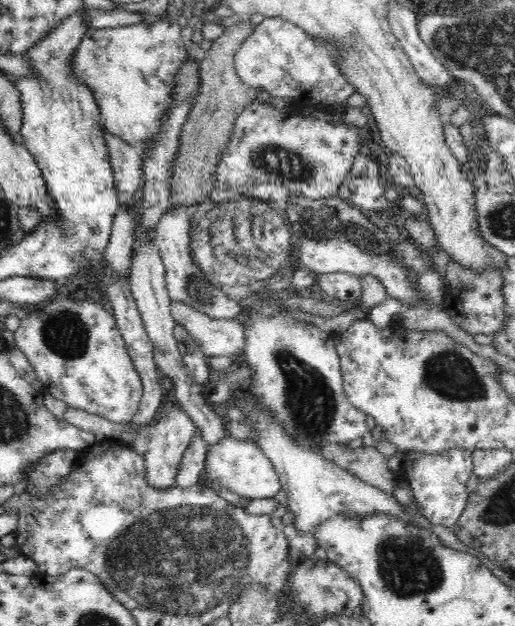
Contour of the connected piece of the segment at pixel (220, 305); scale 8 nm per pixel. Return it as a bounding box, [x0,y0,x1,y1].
[153,206,243,319]

